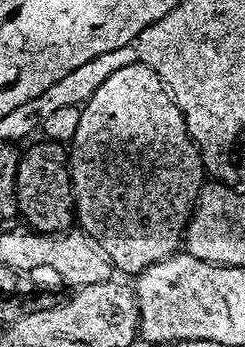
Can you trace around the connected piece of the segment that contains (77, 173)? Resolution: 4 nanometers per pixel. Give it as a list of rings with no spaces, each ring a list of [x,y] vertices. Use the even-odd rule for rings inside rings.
[[[135,63],[128,67],[120,67],[120,71],[115,71],[113,75],[108,75],[100,87],[86,100],[86,104],[81,106],[82,114],[80,123],[76,126],[76,135],[68,143],[68,168],[70,171],[70,188],[74,195],[74,211],[77,224],[81,232],[90,237],[106,254],[111,266],[122,273],[137,275],[143,269],[147,269],[152,263],[160,263],[160,259],[172,257],[179,252],[184,241],[186,223],[190,219],[190,214],[194,211],[194,203],[198,200],[204,184],[204,170],[202,167],[202,156],[194,145],[193,139],[188,135],[184,115],[180,107],[171,99],[170,92],[162,85],[162,80],[146,65]]]

